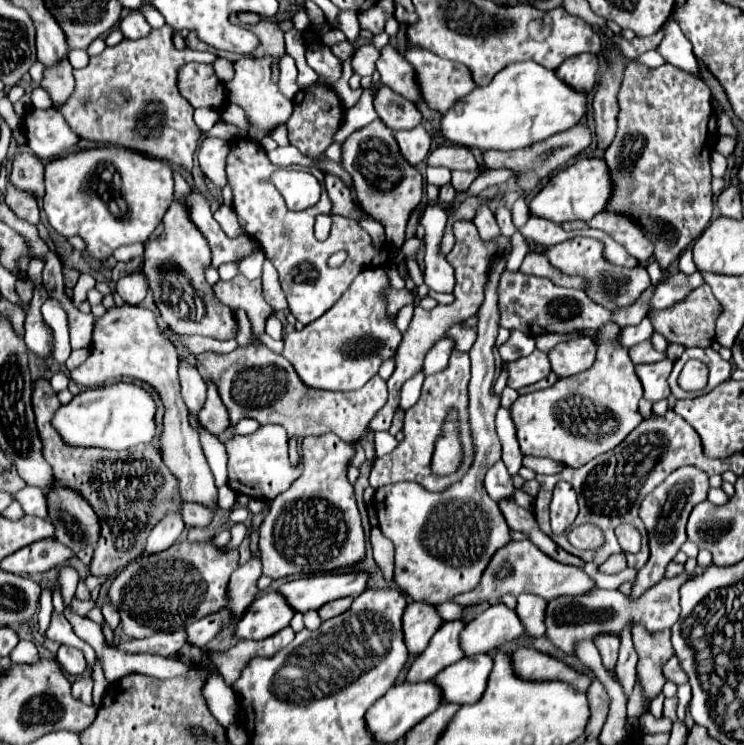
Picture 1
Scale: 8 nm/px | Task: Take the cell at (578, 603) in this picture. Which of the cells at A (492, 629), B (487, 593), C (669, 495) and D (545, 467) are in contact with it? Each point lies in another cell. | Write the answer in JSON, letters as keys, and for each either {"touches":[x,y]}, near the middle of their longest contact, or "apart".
{"A":"apart","B":{"touches":[571,594]},"C":{"touches":[647,587]},"D":"apart"}

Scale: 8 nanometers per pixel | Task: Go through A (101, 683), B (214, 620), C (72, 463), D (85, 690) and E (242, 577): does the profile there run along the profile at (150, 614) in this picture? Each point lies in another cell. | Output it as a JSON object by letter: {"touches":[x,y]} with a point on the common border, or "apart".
{"A":"apart","B":{"touches":[202,618]},"C":{"touches":[129,563]},"D":"apart","E":{"touches":[226,587]}}

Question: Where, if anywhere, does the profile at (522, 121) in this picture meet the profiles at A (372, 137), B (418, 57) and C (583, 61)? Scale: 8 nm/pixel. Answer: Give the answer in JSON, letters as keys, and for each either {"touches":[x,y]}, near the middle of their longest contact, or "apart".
{"A":"apart","B":{"touches":[458,98]},"C":{"touches":[567,84]}}

